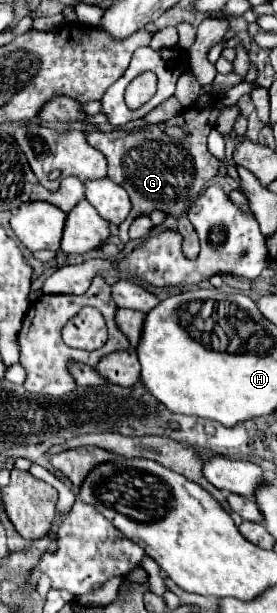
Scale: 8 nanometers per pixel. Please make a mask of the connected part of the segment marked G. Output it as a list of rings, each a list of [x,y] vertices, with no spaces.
[[[212,102],[210,108],[188,108],[184,112],[180,112],[176,118],[164,122],[164,124],[154,124],[154,126],[142,126],[142,142],[148,140],[164,140],[170,142],[170,138],[164,132],[166,126],[182,126],[186,128],[186,132],[190,134],[186,140],[172,140],[172,144],[176,144],[178,150],[160,150],[160,144],[128,144],[128,142],[112,142],[112,132],[86,132],[88,144],[98,148],[106,160],[108,160],[108,178],[114,180],[116,184],[120,184],[132,202],[132,210],[128,214],[128,218],[118,226],[118,238],[120,242],[128,242],[128,228],[132,224],[132,220],[136,216],[142,214],[150,214],[152,210],[162,210],[166,214],[174,214],[178,216],[178,232],[182,234],[182,252],[186,258],[194,260],[198,256],[198,236],[192,228],[192,224],[188,222],[186,216],[182,216],[182,212],[190,206],[190,202],[200,194],[200,190],[204,188],[204,184],[216,176],[220,162],[208,152],[206,148],[206,138],[210,134],[210,130],[216,124],[216,118],[220,116],[220,108],[214,108],[216,104]]]

